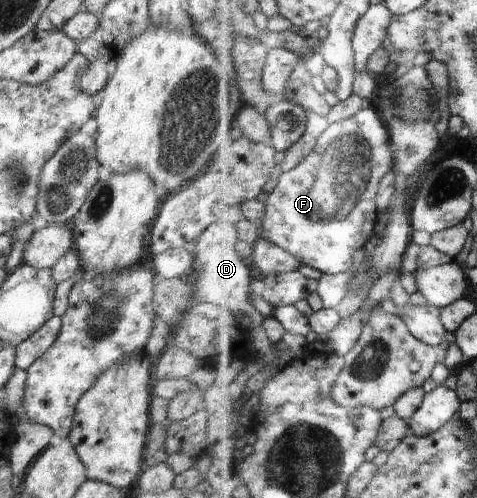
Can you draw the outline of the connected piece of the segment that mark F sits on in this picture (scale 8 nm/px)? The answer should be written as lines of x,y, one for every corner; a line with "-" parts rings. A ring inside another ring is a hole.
361,109
357,114
343,120
343,123
339,125
331,125
325,135
319,139
319,147
291,173
285,173
285,177
281,179
279,185
273,185
264,198
266,204
266,216
261,224
263,229
263,238
269,238
273,243
284,247
289,253
299,258
299,261
303,265
313,265
315,269
322,271
324,274
347,274
355,273
355,253
359,249
363,249
371,237
375,237
377,240
377,225
381,225
381,197
377,197
381,193
381,181
385,181
385,177
389,177
389,171
393,171
395,167
395,151
393,151
393,145
391,145
391,131
387,129
387,125
383,123
381,113
377,113
375,109

